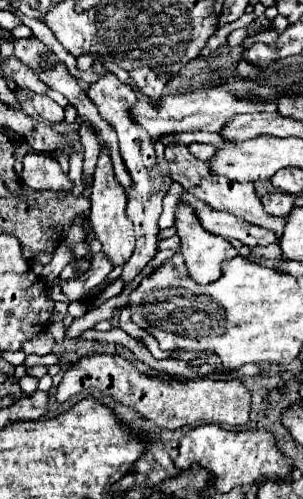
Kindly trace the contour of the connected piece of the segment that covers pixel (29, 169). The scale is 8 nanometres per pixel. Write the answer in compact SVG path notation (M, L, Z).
M30 152L24 156L24 170L20 174L22 184L34 188L34 190L64 190L68 192L72 188L70 178L60 172L58 162L52 156Z

